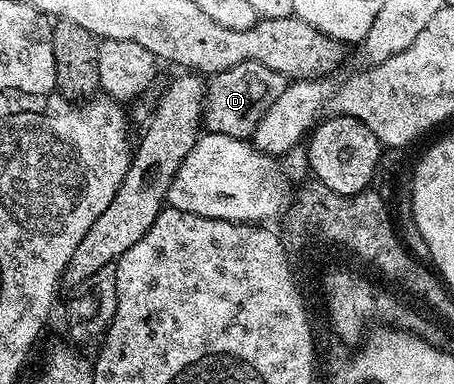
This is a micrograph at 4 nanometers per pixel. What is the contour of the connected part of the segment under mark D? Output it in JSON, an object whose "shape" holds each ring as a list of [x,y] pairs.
{"shape":[[[258,62],[236,63],[209,79],[206,98],[202,101],[201,125],[207,134],[223,134],[243,140],[249,139],[265,113],[282,93],[284,75]]]}

